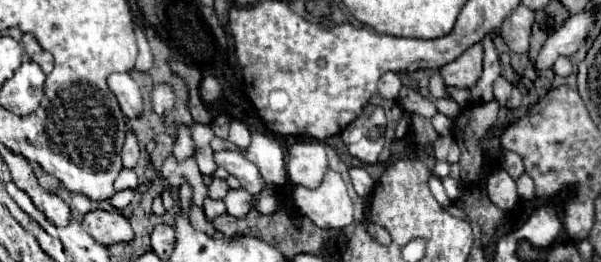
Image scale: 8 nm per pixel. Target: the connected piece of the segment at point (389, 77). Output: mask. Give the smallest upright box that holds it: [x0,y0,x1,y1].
[378,72,402,100]

